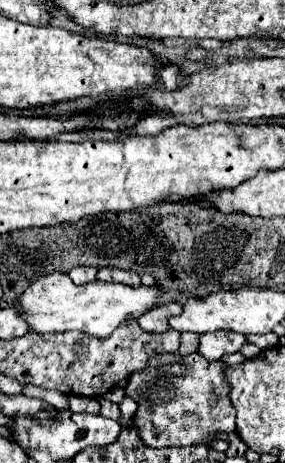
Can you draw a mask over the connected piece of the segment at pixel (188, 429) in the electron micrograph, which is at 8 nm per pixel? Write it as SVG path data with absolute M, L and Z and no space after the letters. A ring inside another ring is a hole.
M164 353L152 357L144 371L130 375L130 381L126 385L126 395L138 403L134 425L142 441L150 447L172 447L172 445L180 447L194 443L210 443L212 441L212 437L208 437L210 431L224 431L224 433L234 431L234 409L228 399L230 387L224 375L226 367L228 365L224 361L208 361L198 353L192 353L188 357L178 353Z

